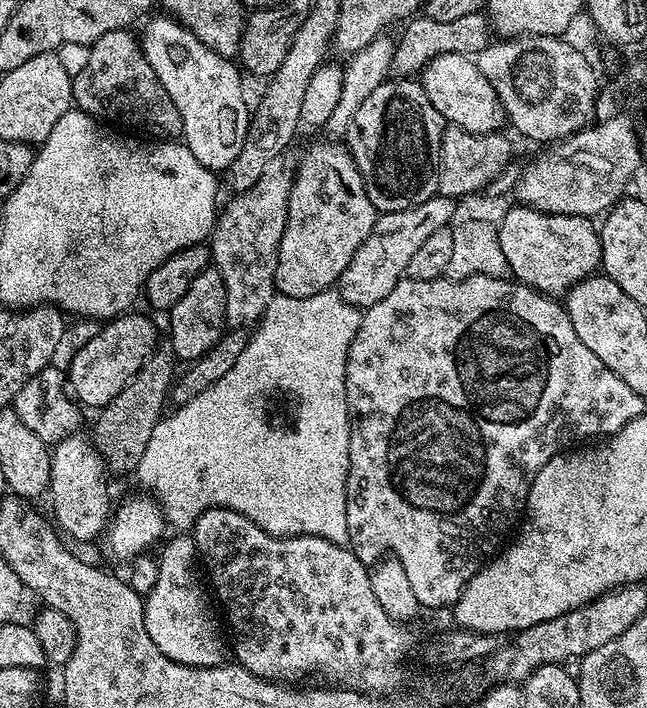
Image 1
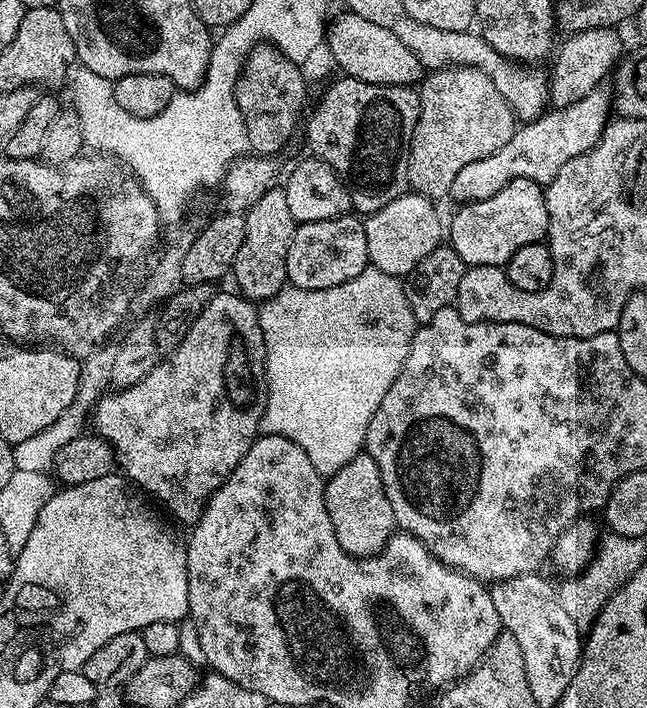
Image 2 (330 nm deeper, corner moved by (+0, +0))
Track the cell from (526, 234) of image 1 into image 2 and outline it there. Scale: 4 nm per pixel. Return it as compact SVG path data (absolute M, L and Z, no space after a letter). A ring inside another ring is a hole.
M518 178L498 194L482 202L459 205L452 216L452 225L447 225L446 236L450 246L462 258L466 266L507 265L508 259L522 250L522 246L541 243L548 232L550 210L546 206L545 189L526 178Z

